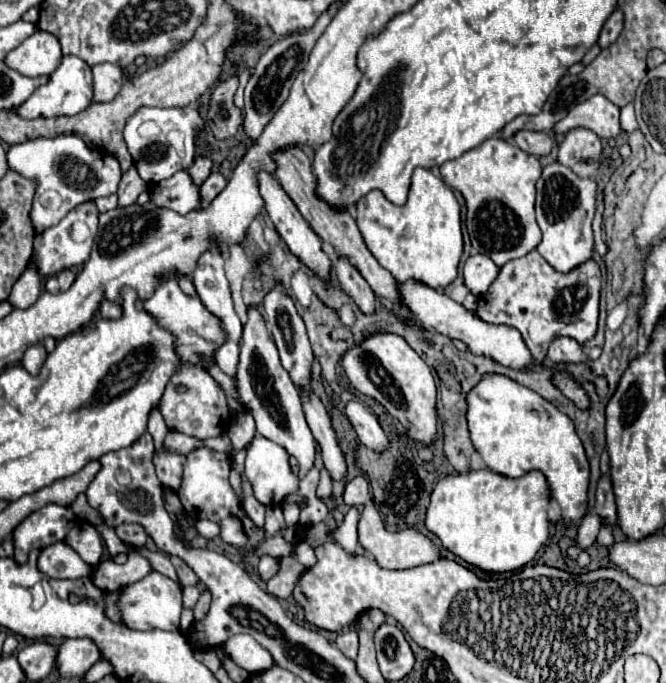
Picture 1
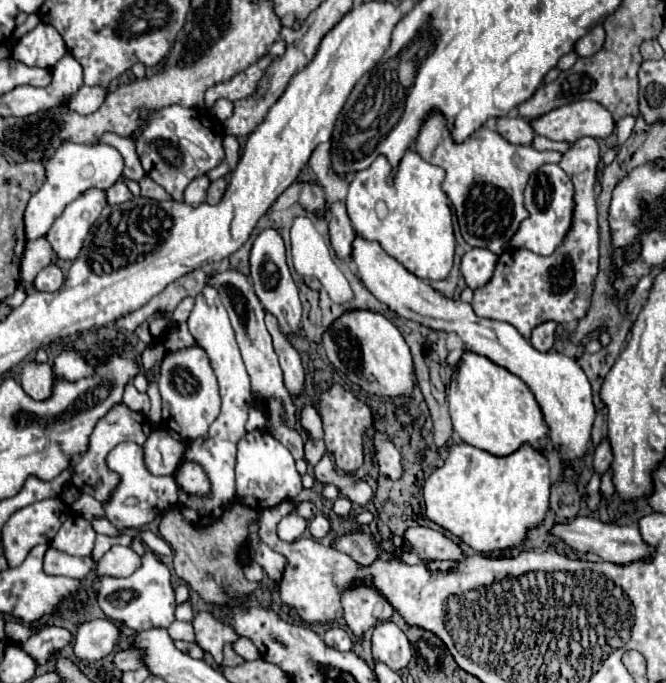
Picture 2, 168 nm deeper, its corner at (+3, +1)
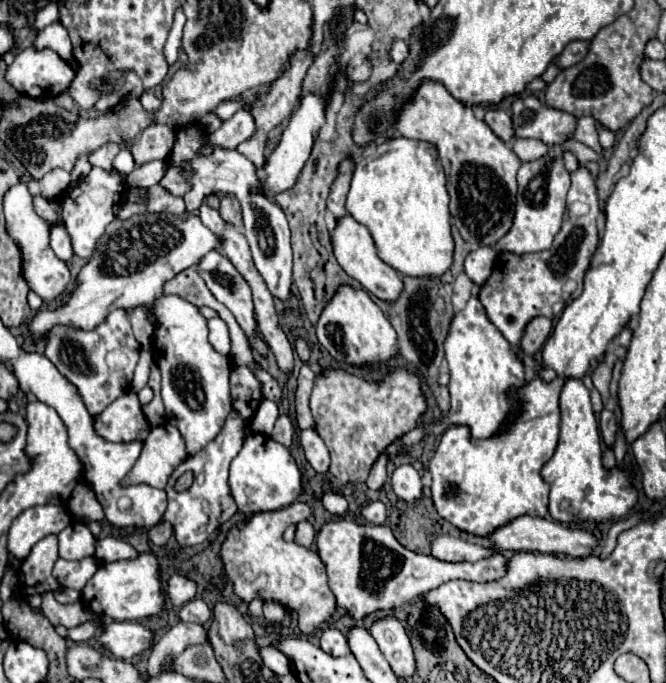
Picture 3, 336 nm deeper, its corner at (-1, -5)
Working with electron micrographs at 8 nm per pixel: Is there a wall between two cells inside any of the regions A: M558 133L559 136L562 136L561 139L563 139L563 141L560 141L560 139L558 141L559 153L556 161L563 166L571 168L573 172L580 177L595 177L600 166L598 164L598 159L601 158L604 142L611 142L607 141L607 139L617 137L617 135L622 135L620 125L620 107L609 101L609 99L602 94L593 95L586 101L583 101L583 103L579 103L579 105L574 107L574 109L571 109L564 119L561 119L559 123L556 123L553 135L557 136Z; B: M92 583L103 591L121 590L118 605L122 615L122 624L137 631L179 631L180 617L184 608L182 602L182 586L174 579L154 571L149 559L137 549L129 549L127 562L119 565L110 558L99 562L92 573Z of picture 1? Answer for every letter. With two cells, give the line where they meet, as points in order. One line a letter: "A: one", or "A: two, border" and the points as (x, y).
A: two, border (562, 136), (574, 126), (584, 126), (590, 128), (604, 141)
B: two, border (153, 571), (137, 580), (121, 588)

